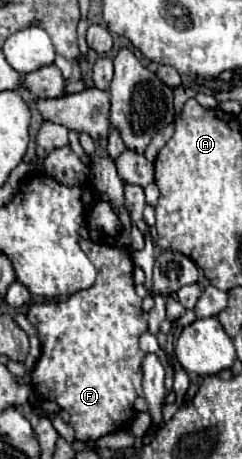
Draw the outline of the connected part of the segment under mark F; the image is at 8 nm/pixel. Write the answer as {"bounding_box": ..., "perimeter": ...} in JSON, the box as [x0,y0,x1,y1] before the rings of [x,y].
{"bounding_box":[27,240,147,440],"perimeter":[[[79,240],[79,246],[97,268],[97,280],[91,288],[71,294],[63,302],[35,302],[27,310],[27,318],[37,326],[41,340],[41,358],[33,370],[33,388],[45,398],[69,412],[69,424],[75,428],[77,440],[97,440],[127,424],[133,416],[135,398],[143,396],[143,360],[145,352],[139,348],[139,336],[147,330],[147,312],[141,310],[141,298],[133,284],[133,258],[123,246],[97,244],[93,240]]]}

